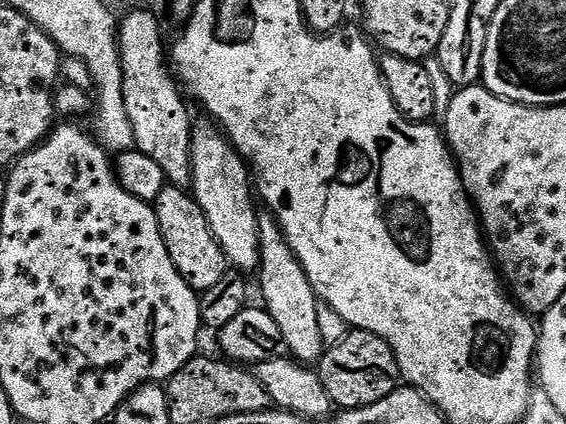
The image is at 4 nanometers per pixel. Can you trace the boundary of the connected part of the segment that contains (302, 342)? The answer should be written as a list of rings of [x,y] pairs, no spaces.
[[[259,214],[258,233],[260,235],[260,261],[256,278],[258,278],[258,287],[262,290],[263,301],[261,302],[264,304],[264,310],[272,317],[272,321],[276,321],[276,326],[280,329],[283,348],[303,365],[317,364],[324,350],[318,316],[320,300],[314,294],[313,285],[308,281],[308,273],[304,273],[296,253],[292,253],[281,225],[275,221],[273,215]]]

